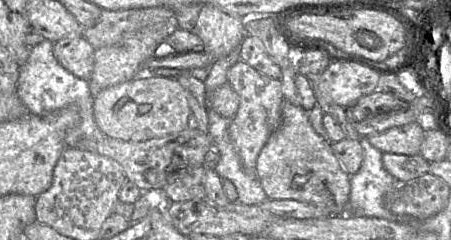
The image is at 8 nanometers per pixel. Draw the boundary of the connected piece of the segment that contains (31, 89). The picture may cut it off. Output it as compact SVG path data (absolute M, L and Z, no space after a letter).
M47 39L30 49L27 61L20 68L16 93L30 113L44 116L56 112L67 106L75 106L79 112L78 125L68 131L65 145L78 148L83 140L101 140L106 136L97 126L93 116L93 96L91 95L88 80L76 77L66 70L55 58L54 43Z

